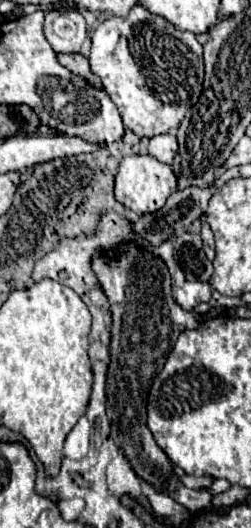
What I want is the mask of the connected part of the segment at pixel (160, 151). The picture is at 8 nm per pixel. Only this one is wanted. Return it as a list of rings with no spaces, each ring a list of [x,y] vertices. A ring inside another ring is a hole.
[[[156,135],[150,139],[148,153],[162,163],[172,163],[176,151],[178,151],[178,141],[174,135]]]

